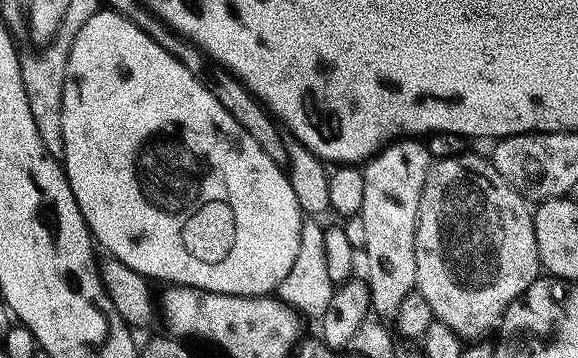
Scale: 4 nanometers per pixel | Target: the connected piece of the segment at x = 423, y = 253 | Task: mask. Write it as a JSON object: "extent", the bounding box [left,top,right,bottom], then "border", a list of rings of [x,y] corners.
{"extent":[415,156,543,342],"border":[[[451,156],[448,160],[432,163],[431,173],[425,182],[425,194],[421,194],[421,210],[419,211],[419,221],[417,222],[417,238],[415,239],[415,249],[417,250],[417,292],[418,295],[431,303],[431,309],[436,321],[449,326],[451,330],[465,342],[475,342],[486,337],[486,332],[494,333],[499,325],[503,323],[503,316],[533,286],[541,279],[543,264],[539,261],[539,251],[537,250],[537,234],[535,233],[535,213],[532,205],[524,200],[523,195],[501,174],[497,174],[495,165],[490,159],[479,156]]]}

